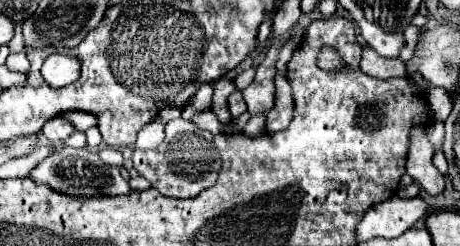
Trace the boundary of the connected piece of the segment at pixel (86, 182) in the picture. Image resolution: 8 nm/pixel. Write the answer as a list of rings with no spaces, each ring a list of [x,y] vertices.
[[[61,148],[55,150],[51,156],[47,156],[43,162],[39,162],[31,172],[29,178],[33,178],[35,182],[47,184],[53,190],[61,190],[63,194],[73,194],[73,196],[83,196],[83,198],[91,198],[91,196],[101,196],[101,194],[109,194],[109,196],[119,196],[119,194],[129,194],[131,188],[127,184],[127,180],[121,178],[119,170],[113,166],[107,166],[99,160],[95,150],[89,148]]]

